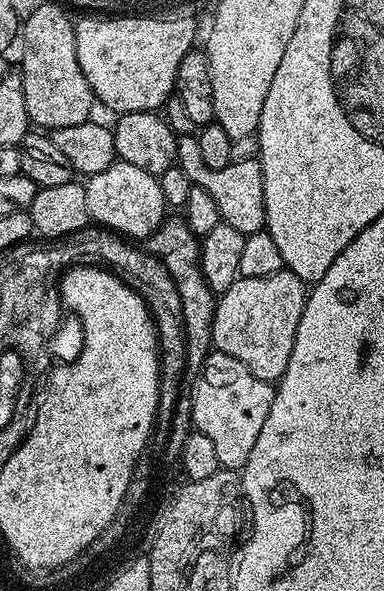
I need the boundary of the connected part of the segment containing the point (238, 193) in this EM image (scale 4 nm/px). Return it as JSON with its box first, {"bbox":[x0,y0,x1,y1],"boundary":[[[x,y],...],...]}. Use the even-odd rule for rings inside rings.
{"bbox":[176,135,265,236],"boundary":[[[196,135],[178,136],[176,167],[187,174],[194,188],[207,190],[219,206],[221,223],[235,226],[246,236],[255,234],[265,228],[265,199],[263,198],[263,170],[260,159],[233,160],[223,170],[211,170],[203,158],[199,158],[199,146]]]}

